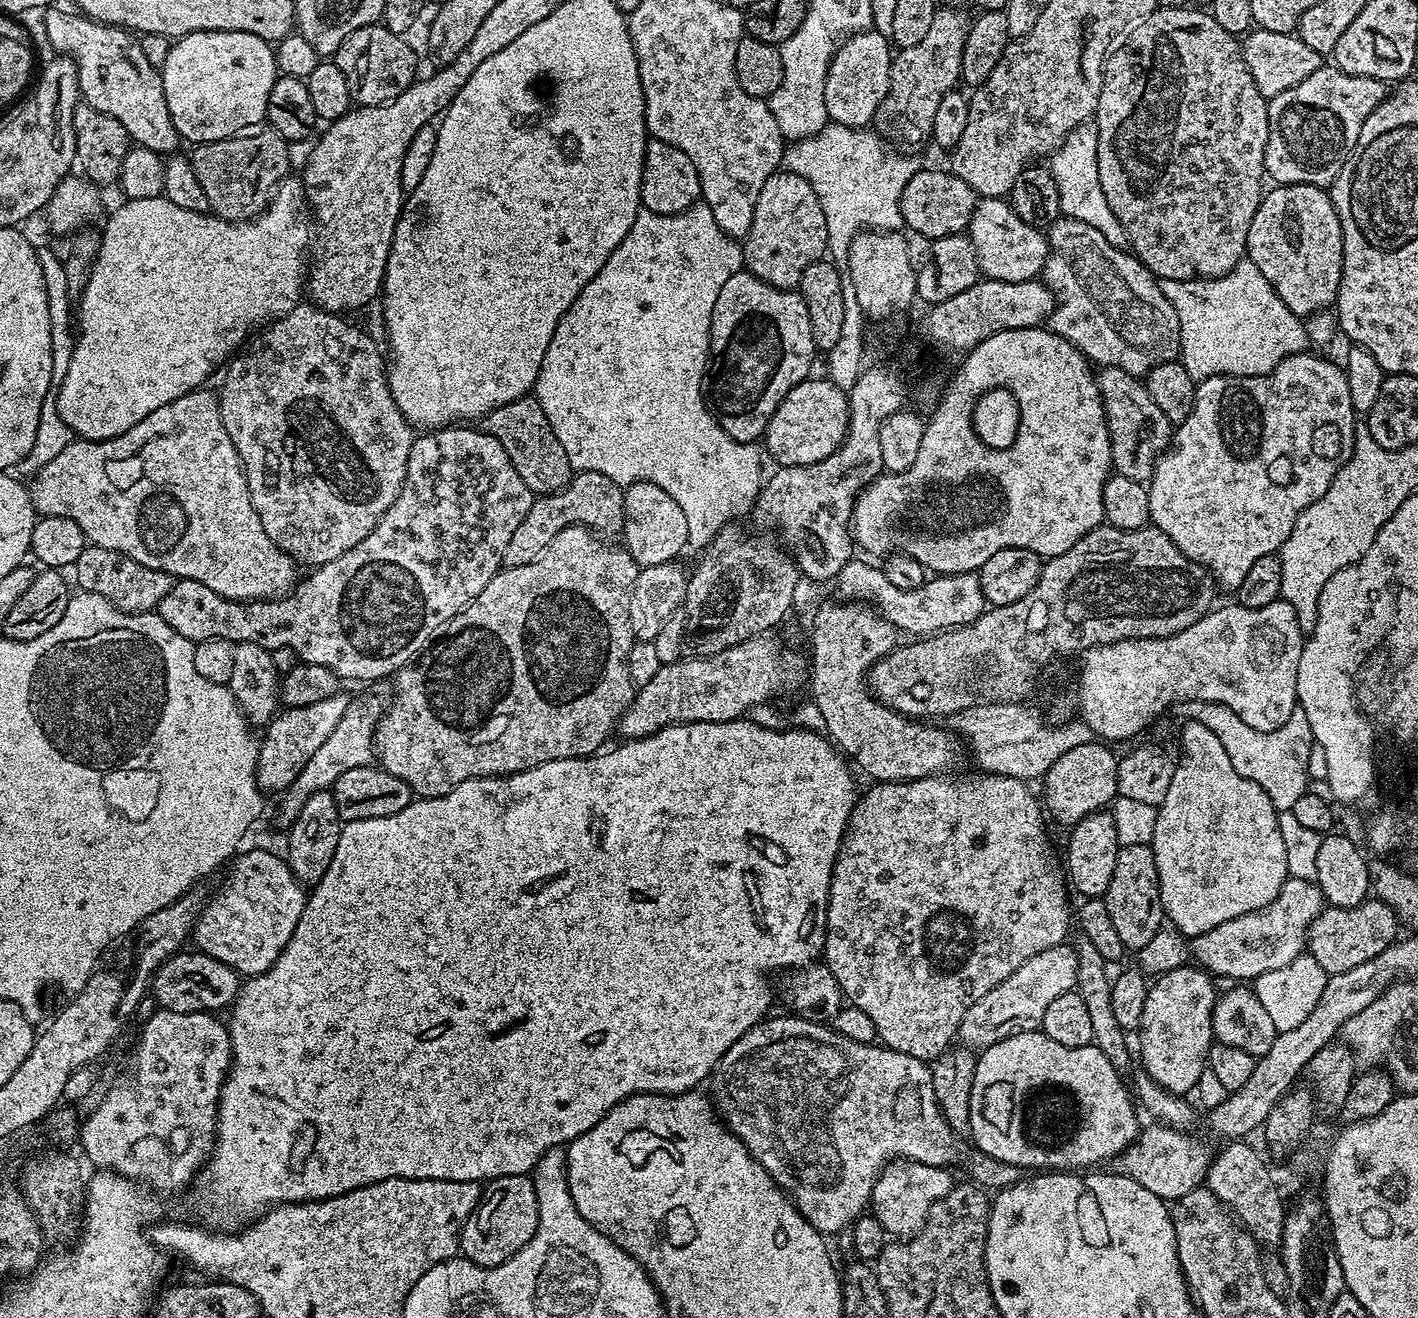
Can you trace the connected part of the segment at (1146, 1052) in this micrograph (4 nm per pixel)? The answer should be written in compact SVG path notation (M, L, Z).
M1185 966L1178 970L1170 970L1166 974L1157 976L1148 984L1148 993L1146 994L1142 1018L1140 1019L1140 1027L1138 1029L1138 1037L1140 1036L1140 1058L1138 1054L1138 1060L1144 1063L1141 1064L1143 1071L1148 1072L1150 1078L1152 1078L1154 1082L1158 1082L1158 1086L1162 1086L1167 1092L1174 1093L1175 1096L1184 1096L1188 1094L1188 1091L1190 1091L1203 1076L1206 1076L1208 1051L1212 1049L1214 1043L1214 1037L1212 1035L1212 1007L1216 1004L1216 997L1218 995L1218 988L1215 988L1212 983L1214 983L1213 977L1205 972L1203 968L1199 966Z

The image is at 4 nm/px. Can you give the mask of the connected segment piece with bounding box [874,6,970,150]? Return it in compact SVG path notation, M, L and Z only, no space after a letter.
M937 7L926 38L914 46L899 49L893 55L886 98L882 98L874 121L874 131L881 140L912 150L915 144L931 137L939 103L961 83L962 46L969 23L969 17L959 16L954 9Z

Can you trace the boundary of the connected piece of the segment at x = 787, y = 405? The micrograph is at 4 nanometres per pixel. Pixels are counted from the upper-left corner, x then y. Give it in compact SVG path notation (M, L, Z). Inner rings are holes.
M827 378L803 380L774 410L770 422L764 428L763 447L777 461L779 467L789 468L799 464L822 462L822 458L830 458L834 450L848 433L848 393L845 389L834 386Z

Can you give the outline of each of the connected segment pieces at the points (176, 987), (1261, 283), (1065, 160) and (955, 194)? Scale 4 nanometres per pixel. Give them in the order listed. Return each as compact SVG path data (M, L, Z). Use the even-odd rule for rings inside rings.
M181 950L166 962L162 962L162 966L155 972L150 981L151 999L156 999L155 1003L159 1007L175 1012L211 1012L216 1014L221 1011L219 1008L231 1009L233 1002L236 1001L236 996L240 992L241 977L233 968L210 958L205 952L199 950L188 951Z
M1242 259L1224 276L1213 280L1160 280L1162 294L1174 306L1180 323L1179 363L1183 364L1193 380L1199 382L1211 376L1257 376L1266 374L1288 356L1309 347L1305 321L1295 316L1278 298L1274 286L1262 278L1262 270L1250 259Z
M1095 123L1079 124L1060 145L1051 153L1046 167L1052 174L1054 186L1058 188L1060 211L1065 216L1084 222L1086 226L1094 226L1106 242L1115 248L1128 248L1128 235L1114 218L1114 210L1106 202L1106 194L1102 194L1102 181L1098 178L1098 134Z
M921 167L916 171L914 176L906 182L906 188L902 190L902 218L904 219L904 228L907 231L917 232L920 236L925 236L928 242L937 240L938 238L946 238L947 236L961 235L967 229L968 222L974 214L974 206L978 197L976 192L966 186L966 182L962 182L962 178L953 176L951 171L940 168L924 168Z

